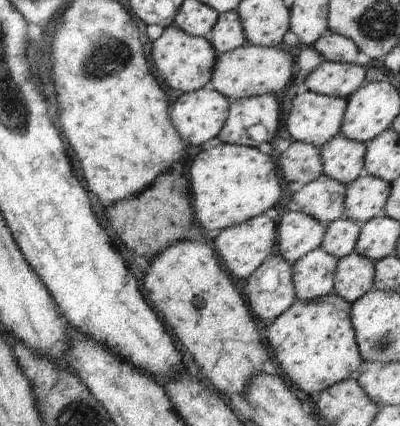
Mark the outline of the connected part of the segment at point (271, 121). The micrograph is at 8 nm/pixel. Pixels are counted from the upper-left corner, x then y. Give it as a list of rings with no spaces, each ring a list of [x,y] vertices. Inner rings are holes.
[[[273,94],[230,100],[229,111],[218,138],[222,143],[258,147],[260,143],[248,137],[246,130],[254,124],[264,124],[270,141],[276,138],[280,126],[280,106]]]

